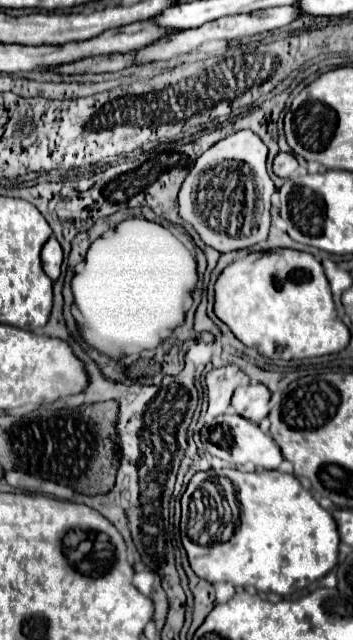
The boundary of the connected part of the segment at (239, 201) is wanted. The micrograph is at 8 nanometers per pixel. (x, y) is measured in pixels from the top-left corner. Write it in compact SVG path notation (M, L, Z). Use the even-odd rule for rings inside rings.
M251 130L235 132L203 152L179 190L179 216L191 224L199 238L219 250L251 248L267 238L269 206L275 192L265 168L267 146Z

